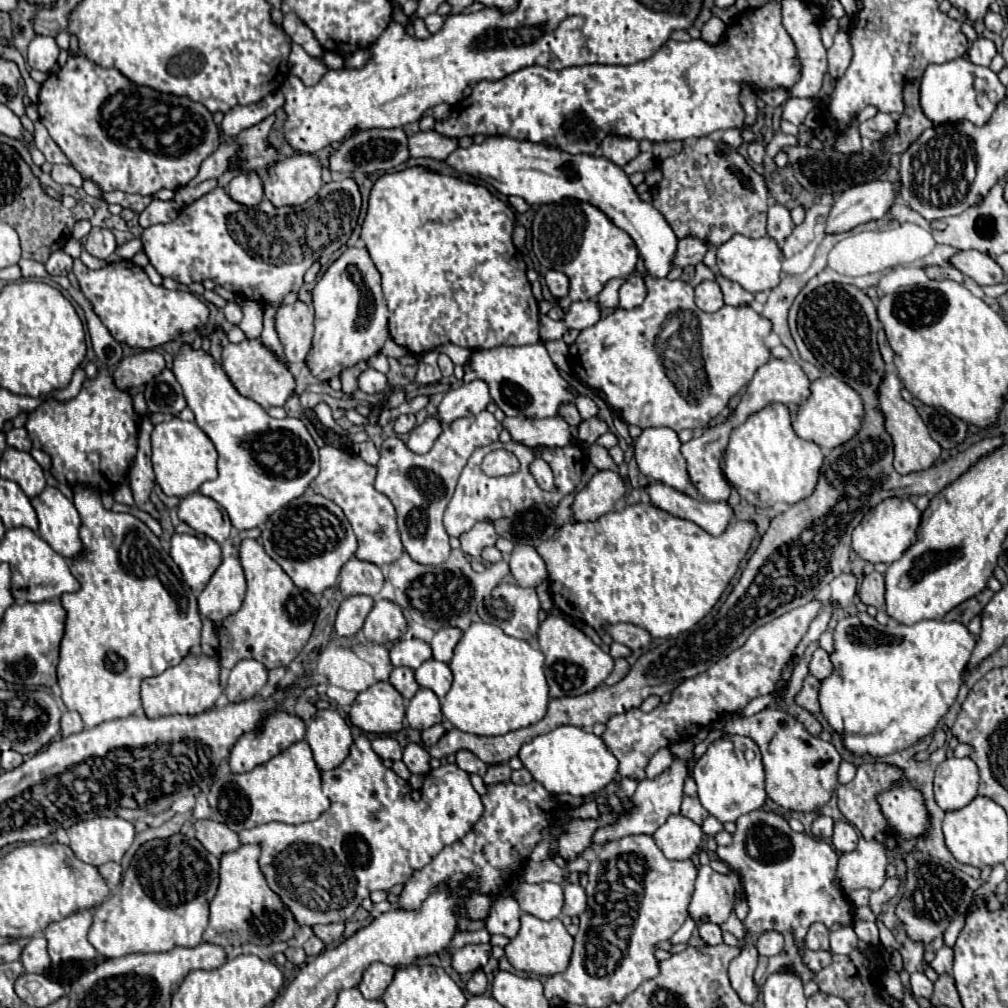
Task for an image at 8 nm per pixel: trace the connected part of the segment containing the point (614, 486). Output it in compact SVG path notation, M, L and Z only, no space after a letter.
M598 471L572 501L572 521L586 523L610 513L610 503L624 497L626 485L614 471Z

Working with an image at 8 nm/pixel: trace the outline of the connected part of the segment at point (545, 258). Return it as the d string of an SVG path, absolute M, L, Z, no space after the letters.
M576 199L542 205L536 211L532 223L532 249L542 267L560 271L568 277L569 293L558 301L565 313L572 302L594 299L608 279L628 277L638 261L638 249L632 237L614 227L600 209Z

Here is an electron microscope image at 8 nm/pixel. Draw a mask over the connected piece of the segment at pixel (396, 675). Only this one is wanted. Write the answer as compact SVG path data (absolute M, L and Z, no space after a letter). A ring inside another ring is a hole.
M394 667L390 673L390 683L404 697L404 701L410 701L416 695L416 691L420 689L414 679L414 671L408 667Z

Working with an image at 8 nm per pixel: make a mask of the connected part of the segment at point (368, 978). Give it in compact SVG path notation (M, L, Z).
M372 963L366 971L364 977L358 985L358 989L362 991L362 995L366 999L380 999L386 991L386 987L390 985L390 979L394 979L394 967L384 965L384 963Z

